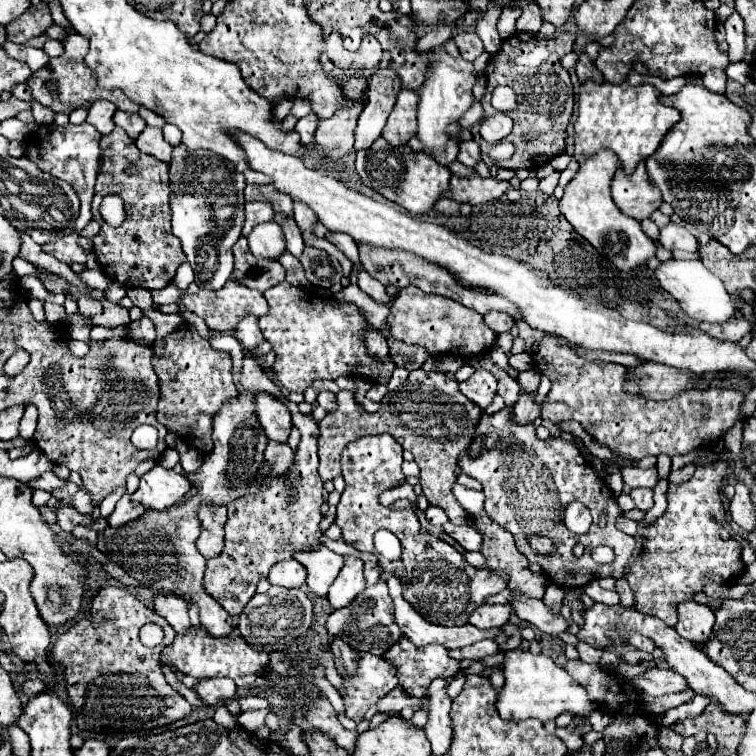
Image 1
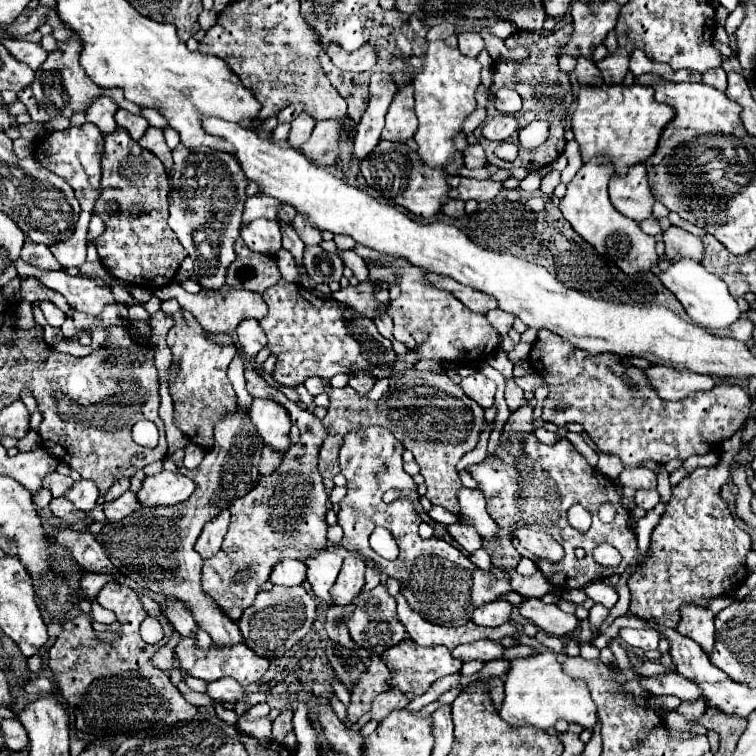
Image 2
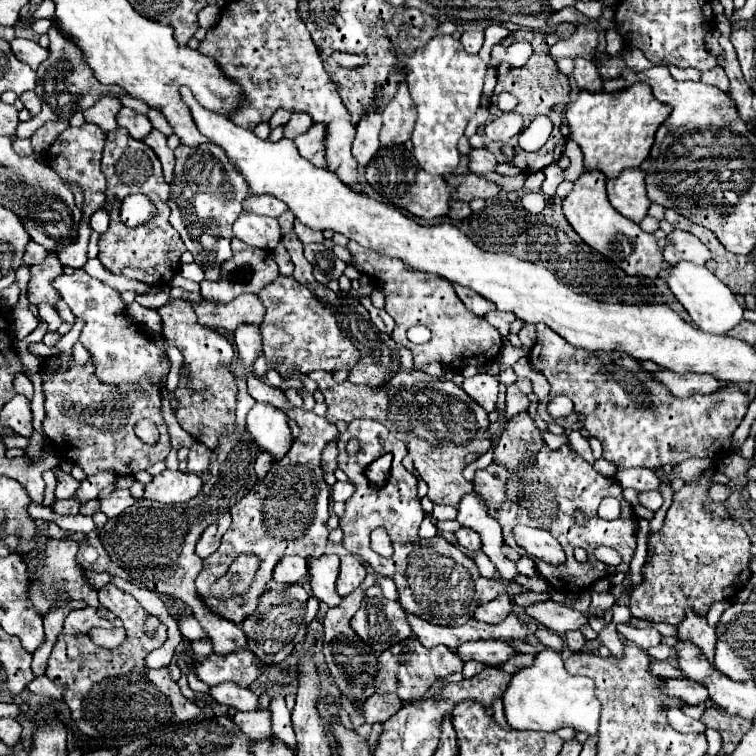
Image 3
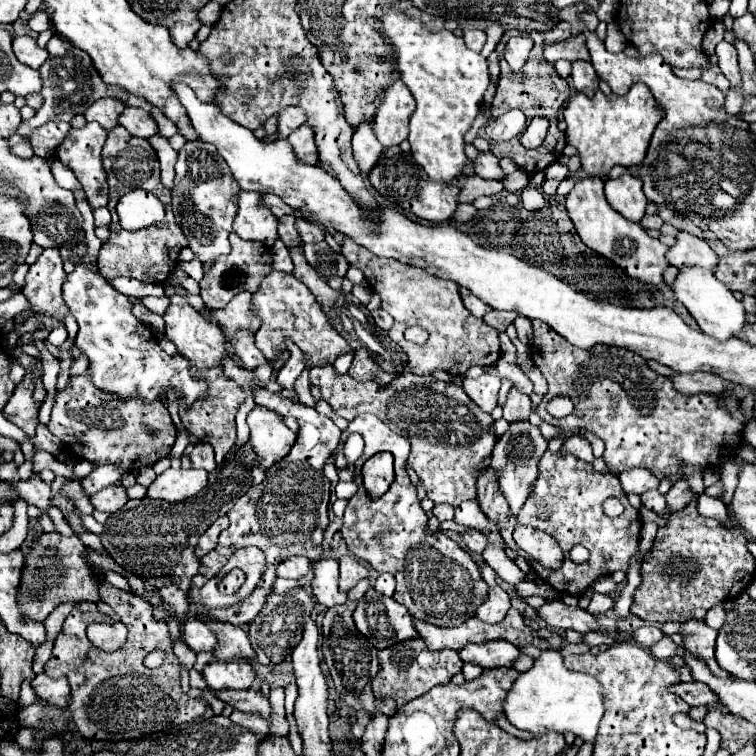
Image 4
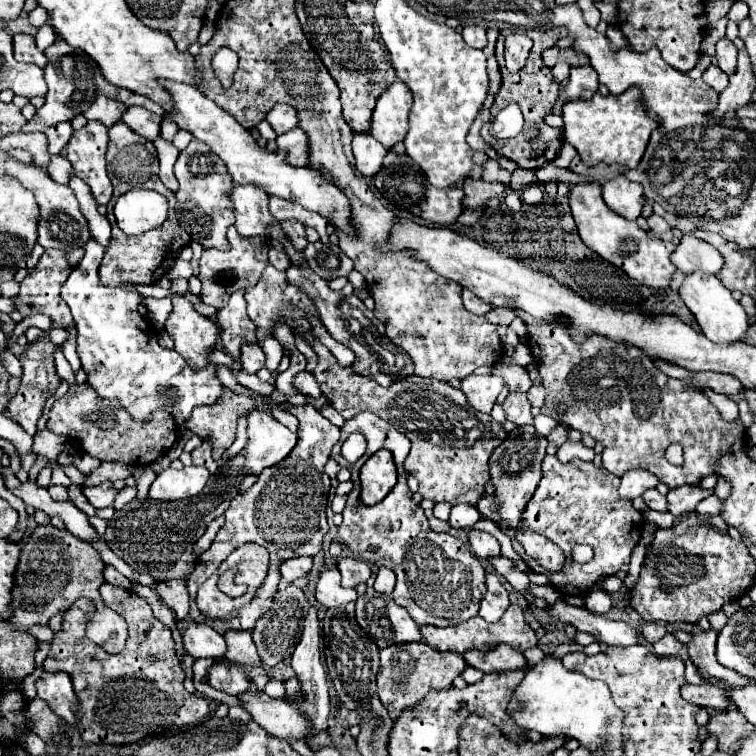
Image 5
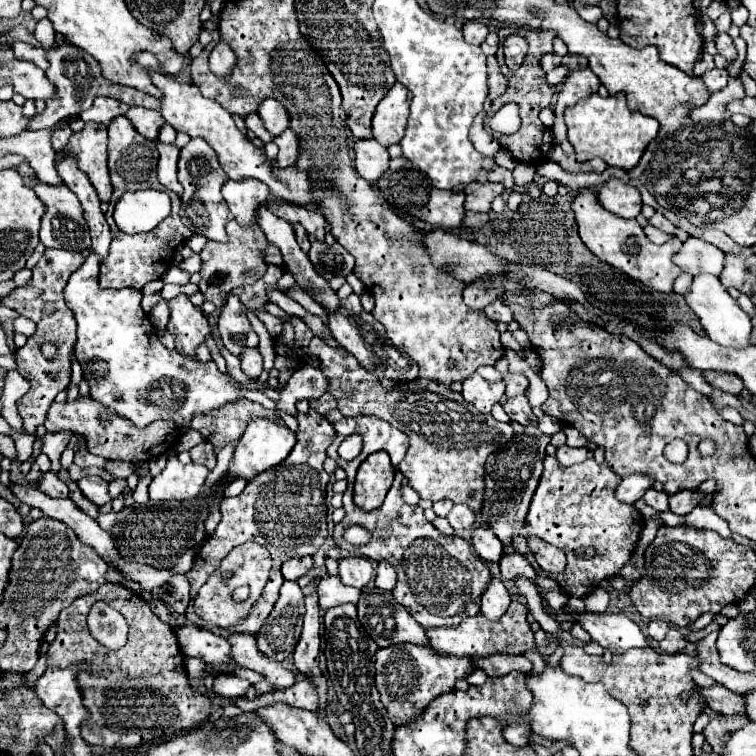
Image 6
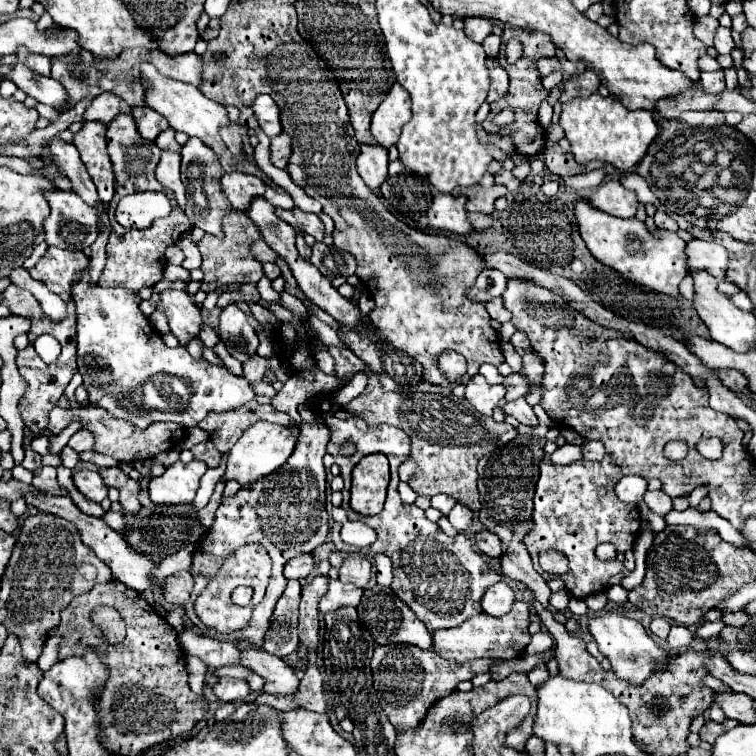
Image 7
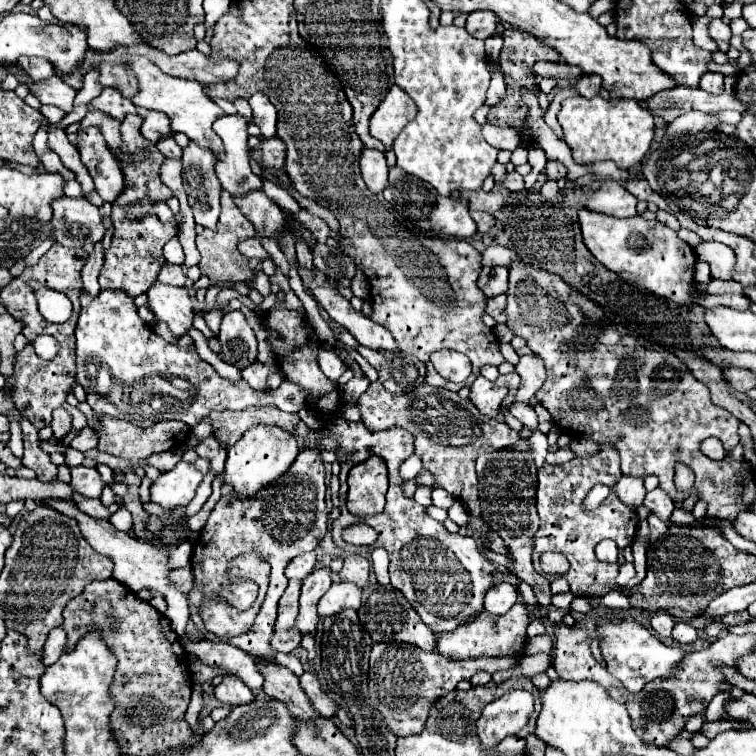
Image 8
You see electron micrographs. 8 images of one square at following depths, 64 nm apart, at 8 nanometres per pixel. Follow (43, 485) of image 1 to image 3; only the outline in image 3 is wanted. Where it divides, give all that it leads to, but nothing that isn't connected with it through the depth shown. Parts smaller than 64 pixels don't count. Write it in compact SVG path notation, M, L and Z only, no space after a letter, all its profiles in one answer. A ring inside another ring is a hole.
M60 472L60 474L56 474L56 488L54 488L54 496L60 500L60 498L72 498L74 496L74 492L76 492L76 488L78 488L78 480L74 480L70 474L64 474L64 472Z

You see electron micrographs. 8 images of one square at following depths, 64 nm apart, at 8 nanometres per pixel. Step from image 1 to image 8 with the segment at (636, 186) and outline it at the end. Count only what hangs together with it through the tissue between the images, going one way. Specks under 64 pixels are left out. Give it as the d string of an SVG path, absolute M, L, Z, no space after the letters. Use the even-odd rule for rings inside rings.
M606 180L586 202L588 210L602 212L616 218L636 216L636 198L616 180Z

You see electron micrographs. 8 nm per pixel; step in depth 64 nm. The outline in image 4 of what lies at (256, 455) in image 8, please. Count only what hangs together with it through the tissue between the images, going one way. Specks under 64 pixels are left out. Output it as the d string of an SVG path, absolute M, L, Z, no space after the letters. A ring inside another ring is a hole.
M256 406L248 414L248 426L250 444L262 468L270 468L278 460L282 460L296 440L296 434L284 424L282 416L264 406Z

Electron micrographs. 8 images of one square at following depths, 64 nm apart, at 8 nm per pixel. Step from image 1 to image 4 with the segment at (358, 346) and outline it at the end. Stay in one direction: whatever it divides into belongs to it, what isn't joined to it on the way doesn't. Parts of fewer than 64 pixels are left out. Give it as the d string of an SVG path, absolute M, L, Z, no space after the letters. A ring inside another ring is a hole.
M272 272L264 278L258 292L254 294L254 310L262 320L260 330L256 332L256 346L264 352L266 360L272 362L276 354L286 352L286 340L292 340L304 354L306 368L334 364L338 356L352 352L348 342L330 326L326 312L320 310L320 304L312 296L306 284L296 280L286 272Z

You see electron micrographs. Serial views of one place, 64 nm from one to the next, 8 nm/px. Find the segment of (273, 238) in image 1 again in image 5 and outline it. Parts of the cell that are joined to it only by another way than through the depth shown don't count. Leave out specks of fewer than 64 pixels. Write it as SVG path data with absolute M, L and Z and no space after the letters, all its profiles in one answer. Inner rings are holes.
M234 186L230 198L236 214L234 226L240 236L264 236L268 240L268 224L274 220L274 216L268 212L268 194L258 186Z

